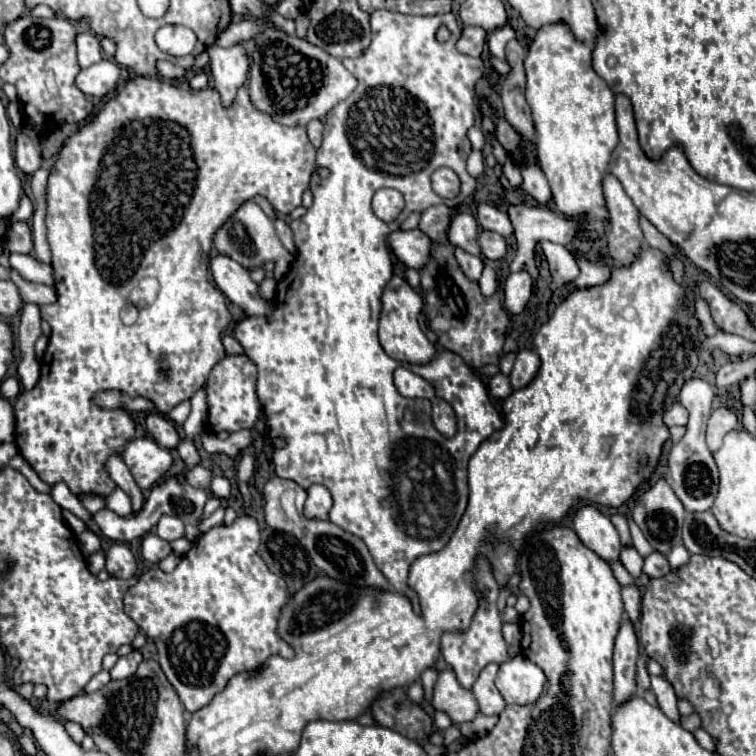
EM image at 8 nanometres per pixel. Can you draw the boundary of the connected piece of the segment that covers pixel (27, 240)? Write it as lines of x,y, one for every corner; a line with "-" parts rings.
16,221
8,227
6,233
6,245
10,249
10,253
32,253
34,249
34,241
32,241
32,229
26,221

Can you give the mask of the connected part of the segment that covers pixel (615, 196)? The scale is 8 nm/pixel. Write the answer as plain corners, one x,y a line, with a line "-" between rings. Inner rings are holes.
614,175
604,177
604,199
610,211
608,253
616,267
628,267
642,251
644,235
638,221
640,211

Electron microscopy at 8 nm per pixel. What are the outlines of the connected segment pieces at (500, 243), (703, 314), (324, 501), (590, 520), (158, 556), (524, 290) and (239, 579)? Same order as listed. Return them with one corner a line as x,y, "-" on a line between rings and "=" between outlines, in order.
482,231
478,241
482,245
482,253
488,259
502,259
506,255
506,239
502,235
496,235
492,231
=
694,297
694,317
698,319
698,323
700,323
700,329
702,329
702,333
706,335
706,337
712,337
716,331
718,331
718,327
714,325
714,321
712,321
712,315
710,315
710,307
708,307
708,303
700,297
=
312,485
308,489
308,499
306,499
304,515
308,519
328,519
330,507
332,507
330,491
324,485
=
586,505
576,511
574,519
574,531
580,537
580,541
592,549
600,559
604,561
618,561
620,559
620,537
616,527
612,525
610,517
602,515
596,507
=
150,533
150,535
146,535
146,537
142,539
142,555
144,555
146,561
158,563
158,561
162,561
164,557
168,557
170,553
172,553
170,543
164,541
164,539
160,539
158,535
=
518,271
510,273
504,285
504,307
512,313
518,315
524,311
528,299
532,295
532,277
528,271
=
238,515
236,523
232,525
212,527
208,533
202,533
192,543
192,549
182,555
182,561
174,571
164,573
162,569
152,567
150,571
142,573
138,583
130,587
124,597
126,615
140,627
144,635
154,639
158,649
158,663
168,681
174,685
188,713
206,707
238,671
256,671
270,655
292,657
292,647
288,647
288,643
276,635
280,607
288,599
286,583
282,577
270,573
258,555
258,545
258,521
250,515

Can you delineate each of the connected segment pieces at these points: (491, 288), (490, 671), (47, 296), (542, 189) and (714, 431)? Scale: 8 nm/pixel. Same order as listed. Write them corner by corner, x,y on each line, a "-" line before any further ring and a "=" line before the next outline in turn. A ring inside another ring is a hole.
484,267
482,271
482,277
480,277
480,289
484,295
492,295
496,289
498,289
498,283
496,283
496,273
492,267
=
488,663
480,671
480,675
472,687
472,693
480,705
480,713
484,713
484,715
500,715
500,711
506,707
506,701
502,699
500,691
494,685
496,673
498,673
498,663
=
10,271
10,279
16,283
24,303
48,305
48,303
56,301
56,289
54,287
40,285
40,283
24,283
24,279
20,279
20,275
16,271
=
526,149
526,159
524,159
524,167
522,167
522,191
528,193
530,197
534,197
538,203
546,205
552,201
552,191
550,185
540,169
538,163
534,163
534,157
530,155
530,151
=
726,407
712,411
712,415
708,419
708,433
706,433
706,441
708,441
708,447
712,453
720,449
724,435
734,431
736,425
738,425
738,417
732,411
728,411

